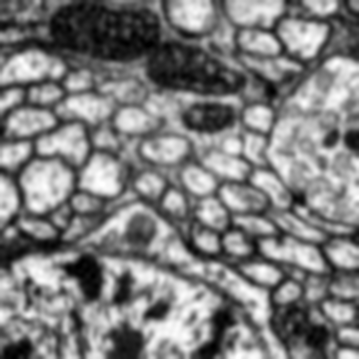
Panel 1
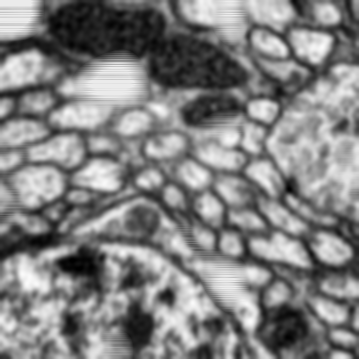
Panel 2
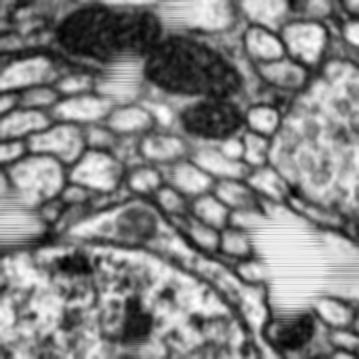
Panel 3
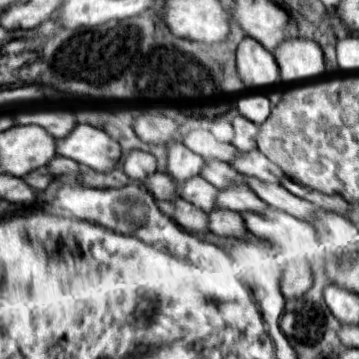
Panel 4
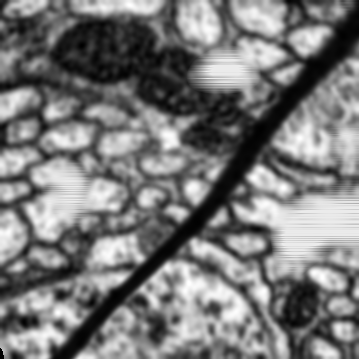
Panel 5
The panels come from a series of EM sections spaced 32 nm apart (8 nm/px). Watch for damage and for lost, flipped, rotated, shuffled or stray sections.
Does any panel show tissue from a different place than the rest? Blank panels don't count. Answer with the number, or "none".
none

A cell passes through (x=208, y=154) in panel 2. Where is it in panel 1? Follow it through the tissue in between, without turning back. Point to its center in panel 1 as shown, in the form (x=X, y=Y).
(x=228, y=169)

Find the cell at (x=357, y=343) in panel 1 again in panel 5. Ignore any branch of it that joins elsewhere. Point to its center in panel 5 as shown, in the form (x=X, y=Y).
(x=341, y=306)

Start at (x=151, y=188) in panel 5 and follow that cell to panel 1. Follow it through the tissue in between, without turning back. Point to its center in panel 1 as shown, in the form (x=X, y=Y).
(x=150, y=186)

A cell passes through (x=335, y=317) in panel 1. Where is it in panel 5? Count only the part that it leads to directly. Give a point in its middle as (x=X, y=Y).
(x=332, y=281)

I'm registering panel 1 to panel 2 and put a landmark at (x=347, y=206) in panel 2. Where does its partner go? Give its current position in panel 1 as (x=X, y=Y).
(x=358, y=215)

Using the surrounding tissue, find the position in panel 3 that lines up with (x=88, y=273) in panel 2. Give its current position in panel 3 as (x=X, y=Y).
(x=84, y=273)

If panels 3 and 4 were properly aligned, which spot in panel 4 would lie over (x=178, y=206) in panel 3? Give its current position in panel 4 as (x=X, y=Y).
(x=171, y=193)

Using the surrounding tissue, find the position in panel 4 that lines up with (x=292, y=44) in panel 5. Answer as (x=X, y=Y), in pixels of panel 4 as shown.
(x=283, y=63)

